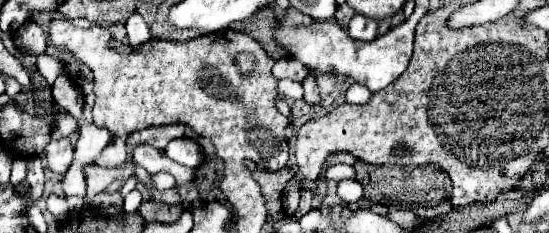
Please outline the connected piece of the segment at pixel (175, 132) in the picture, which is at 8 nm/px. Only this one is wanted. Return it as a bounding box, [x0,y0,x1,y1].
[127,125,185,151]

